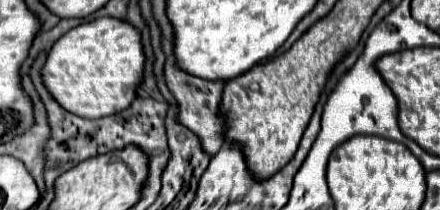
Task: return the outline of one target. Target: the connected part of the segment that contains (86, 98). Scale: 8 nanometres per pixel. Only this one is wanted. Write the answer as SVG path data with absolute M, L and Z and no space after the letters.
M97 18L61 36L41 70L43 80L55 100L65 110L81 118L103 118L127 110L137 88L143 82L145 56L141 44L141 32L119 18Z

